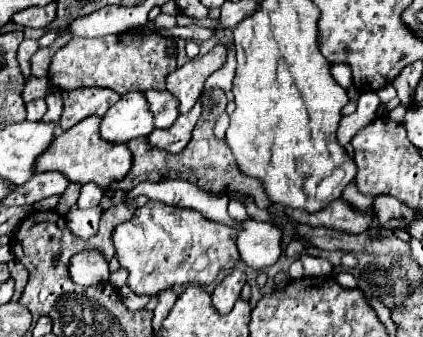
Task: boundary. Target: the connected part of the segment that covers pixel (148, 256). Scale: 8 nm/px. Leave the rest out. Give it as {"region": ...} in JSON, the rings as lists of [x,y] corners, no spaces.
{"region":[[[151,201],[151,207],[139,207],[131,221],[113,231],[113,245],[121,267],[129,271],[127,285],[137,295],[157,295],[173,285],[209,285],[219,271],[233,269],[239,263],[235,247],[237,231],[223,223],[205,219],[199,211],[171,207]]]}

